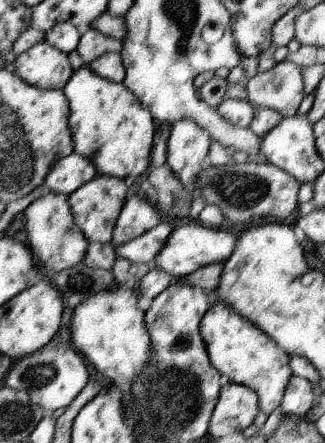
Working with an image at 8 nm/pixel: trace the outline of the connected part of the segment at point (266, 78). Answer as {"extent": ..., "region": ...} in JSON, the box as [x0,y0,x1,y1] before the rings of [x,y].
{"extent":[246,61,305,118],"region":[[[281,61],[272,70],[255,74],[246,82],[248,101],[255,108],[276,110],[282,118],[297,114],[305,97],[301,67],[293,61]]]}

